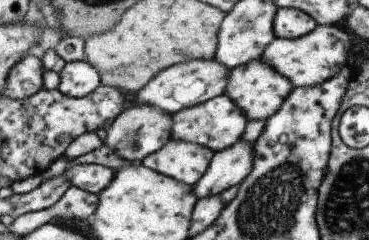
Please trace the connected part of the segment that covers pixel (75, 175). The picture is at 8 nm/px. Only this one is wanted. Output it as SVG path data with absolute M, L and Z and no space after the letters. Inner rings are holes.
M90 164L74 166L65 171L65 174L75 187L100 195L106 188L109 188L116 172L107 166Z

